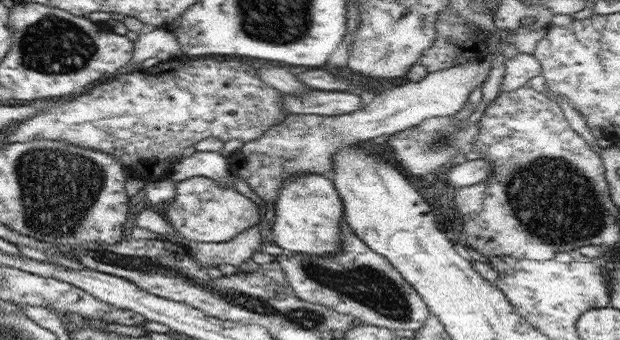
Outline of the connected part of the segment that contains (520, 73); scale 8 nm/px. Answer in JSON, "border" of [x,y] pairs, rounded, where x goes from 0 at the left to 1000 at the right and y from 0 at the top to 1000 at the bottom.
{"border":[[[835,159],[834,168],[815,176],[815,224],[808,274],[826,271],[853,250],[856,229],[873,218],[871,185],[856,159]]]}

